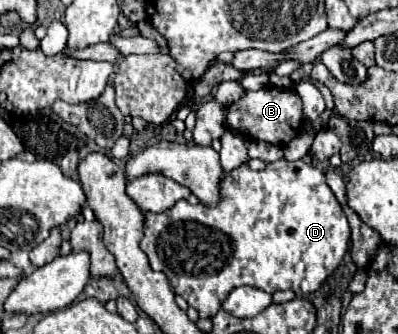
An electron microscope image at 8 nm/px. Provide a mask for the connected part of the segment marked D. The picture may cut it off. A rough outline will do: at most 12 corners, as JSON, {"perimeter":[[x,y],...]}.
{"perimeter":[[323,170],[229,172],[145,214],[141,250],[213,318],[319,290],[351,238]]}

